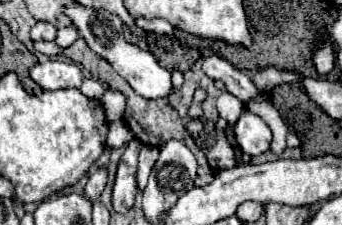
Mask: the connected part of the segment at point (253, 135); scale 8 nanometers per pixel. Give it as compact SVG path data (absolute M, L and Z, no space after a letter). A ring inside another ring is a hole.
M247 109L235 123L233 131L235 131L237 145L243 149L243 153L261 155L271 147L271 129L261 117L249 113Z

